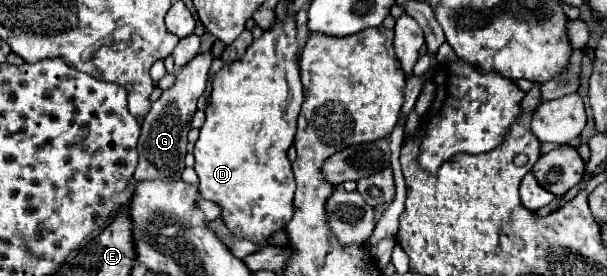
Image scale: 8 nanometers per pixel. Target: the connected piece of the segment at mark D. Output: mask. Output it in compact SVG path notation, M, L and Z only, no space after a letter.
M295 18L285 22L275 22L259 40L255 40L243 58L229 66L223 66L213 78L213 92L209 106L205 110L207 120L201 128L201 136L195 144L195 172L201 180L199 192L205 200L221 206L221 218L229 232L237 238L247 238L257 246L269 242L269 238L285 230L287 222L293 218L293 192L295 178L291 172L291 162L287 160L287 150L293 144L297 130L297 116L303 102L303 86L299 78L299 46L295 40L297 28Z

